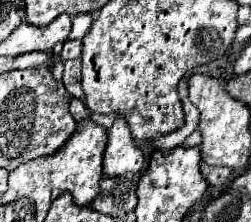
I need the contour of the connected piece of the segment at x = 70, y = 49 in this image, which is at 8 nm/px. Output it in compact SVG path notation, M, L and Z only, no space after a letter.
M66 40L64 48L60 52L60 58L62 60L76 60L76 58L80 58L80 52L82 52L82 40Z

